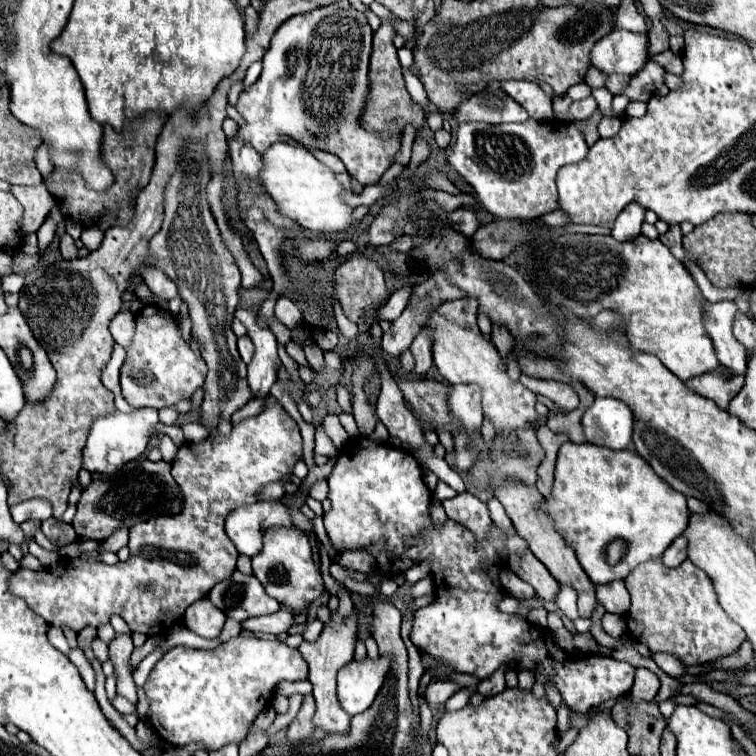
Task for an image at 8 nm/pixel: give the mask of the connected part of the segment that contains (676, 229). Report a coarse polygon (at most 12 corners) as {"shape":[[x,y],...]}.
{"shape":[[670,225],[660,241],[680,261],[694,261],[682,247],[680,225]]}

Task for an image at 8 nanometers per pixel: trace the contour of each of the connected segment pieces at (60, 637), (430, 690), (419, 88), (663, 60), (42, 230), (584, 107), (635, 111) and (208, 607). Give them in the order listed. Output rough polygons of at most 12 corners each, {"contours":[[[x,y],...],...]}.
{"contours":[[[48,627],[48,641],[68,655],[70,645],[58,627]],[[448,681],[426,687],[424,699],[430,707],[444,705],[462,687]],[[410,71],[404,73],[412,101],[422,109],[430,105],[424,85]],[[672,51],[652,57],[666,73],[682,75],[682,59]],[[57,203],[36,232],[39,255],[53,240],[56,225],[65,218]],[[594,97],[574,101],[574,119],[588,119],[598,109]],[[631,101],[625,109],[628,117],[646,114],[646,102]],[[210,599],[184,613],[184,625],[204,639],[216,639],[226,615]]]}

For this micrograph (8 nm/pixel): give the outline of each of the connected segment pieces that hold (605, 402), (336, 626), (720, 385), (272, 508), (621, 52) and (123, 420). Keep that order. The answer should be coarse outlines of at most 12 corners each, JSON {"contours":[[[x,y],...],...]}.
{"contours":[[[596,397],[584,413],[586,439],[610,449],[632,441],[632,411]],[[332,613],[318,641],[298,647],[318,705],[314,723],[346,733],[336,673],[352,661],[356,615]],[[720,365],[684,381],[694,393],[712,399],[720,409],[744,385],[744,375]],[[282,501],[234,509],[226,535],[238,553],[262,551],[270,527],[292,527]],[[612,31],[590,63],[606,75],[634,75],[648,63],[648,35]],[[156,409],[96,419],[82,469],[102,475],[144,453]]]}

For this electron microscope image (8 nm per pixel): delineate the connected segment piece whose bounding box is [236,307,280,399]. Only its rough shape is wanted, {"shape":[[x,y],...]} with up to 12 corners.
{"shape":[[240,307],[256,347],[248,365],[252,397],[264,399],[276,381],[280,363],[276,337],[258,327],[256,313]]}

